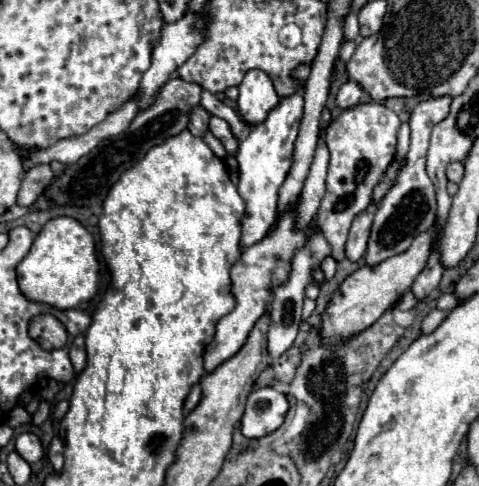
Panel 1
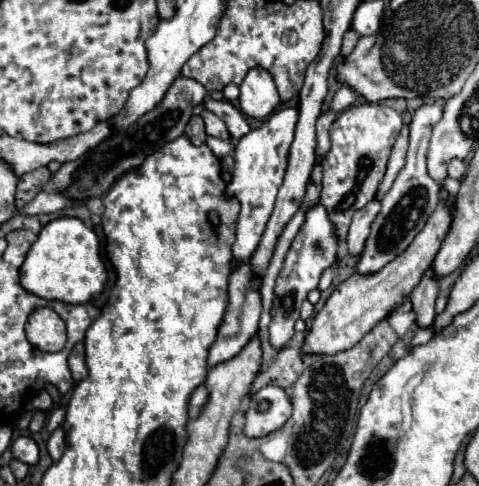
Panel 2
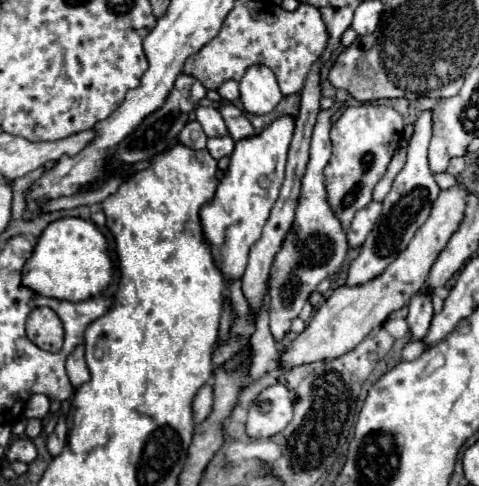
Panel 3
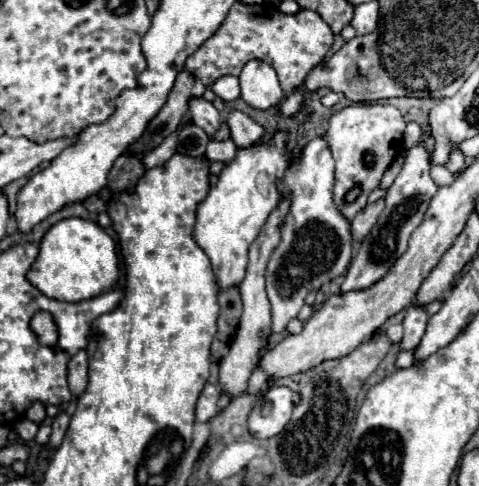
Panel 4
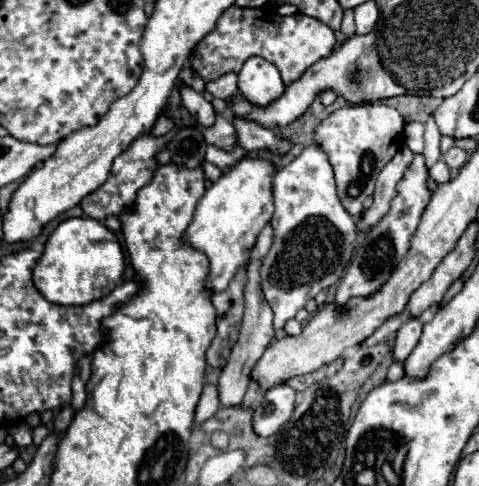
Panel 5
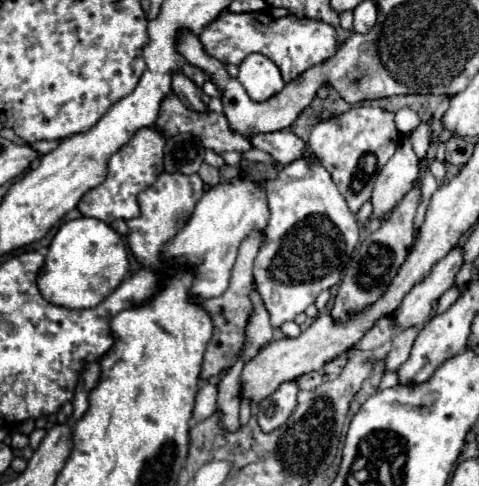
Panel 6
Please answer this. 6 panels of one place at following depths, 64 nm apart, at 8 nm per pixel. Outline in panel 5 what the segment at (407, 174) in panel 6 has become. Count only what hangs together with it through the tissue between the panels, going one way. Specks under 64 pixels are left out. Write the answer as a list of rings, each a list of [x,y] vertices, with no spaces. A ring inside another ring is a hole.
[[[400,148],[396,152],[396,156],[382,168],[378,180],[376,180],[376,190],[374,190],[374,204],[368,212],[362,214],[362,218],[358,220],[358,230],[366,230],[372,228],[380,222],[380,218],[390,210],[390,202],[394,200],[396,186],[402,180],[404,172],[408,170],[408,166],[414,160],[414,152],[410,148]]]

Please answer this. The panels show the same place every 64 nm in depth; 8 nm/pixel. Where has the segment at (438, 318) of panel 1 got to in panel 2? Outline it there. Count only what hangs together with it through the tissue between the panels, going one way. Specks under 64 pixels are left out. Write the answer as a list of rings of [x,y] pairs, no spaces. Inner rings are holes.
[[[420,328],[420,330],[414,334],[412,342],[408,344],[408,350],[416,348],[416,346],[420,346],[420,344],[428,344],[428,342],[432,340],[432,336],[434,336],[434,330],[432,330],[432,328]]]

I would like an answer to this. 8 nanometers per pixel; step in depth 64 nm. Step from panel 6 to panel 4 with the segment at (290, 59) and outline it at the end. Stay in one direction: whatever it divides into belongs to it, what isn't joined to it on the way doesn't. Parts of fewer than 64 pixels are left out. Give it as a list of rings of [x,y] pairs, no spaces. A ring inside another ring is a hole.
[[[236,2],[226,14],[222,26],[212,34],[188,60],[186,70],[192,72],[204,86],[214,84],[222,76],[238,76],[246,62],[264,60],[272,64],[278,72],[280,84],[284,92],[292,92],[292,88],[304,82],[304,76],[322,62],[334,42],[334,34],[316,16],[316,12],[300,10],[292,16],[282,14],[276,6],[270,4],[242,4]]]

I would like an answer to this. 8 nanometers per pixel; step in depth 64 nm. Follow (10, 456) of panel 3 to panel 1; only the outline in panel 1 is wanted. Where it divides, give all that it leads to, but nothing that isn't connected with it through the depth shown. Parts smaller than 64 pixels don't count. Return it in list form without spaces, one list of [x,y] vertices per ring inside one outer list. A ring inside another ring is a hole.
[[[20,434],[16,438],[16,452],[28,462],[28,464],[34,464],[42,458],[42,444],[40,444],[40,438],[36,434]]]

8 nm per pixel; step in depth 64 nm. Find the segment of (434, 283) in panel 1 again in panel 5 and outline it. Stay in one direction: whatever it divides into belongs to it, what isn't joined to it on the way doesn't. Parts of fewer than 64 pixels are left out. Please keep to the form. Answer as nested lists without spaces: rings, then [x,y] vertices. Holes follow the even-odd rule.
[[[408,318],[402,322],[402,326],[396,334],[394,348],[392,348],[394,362],[404,362],[410,356],[410,352],[418,344],[420,334],[422,334],[422,322],[418,318]]]

